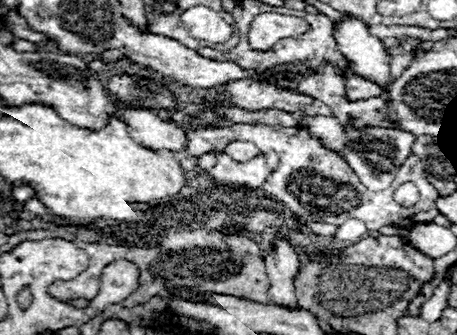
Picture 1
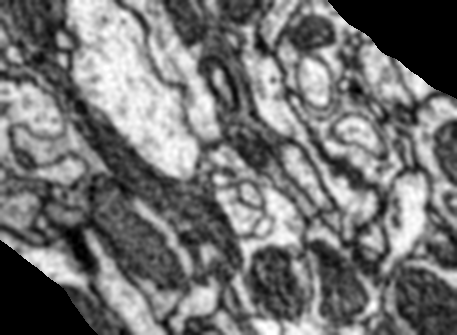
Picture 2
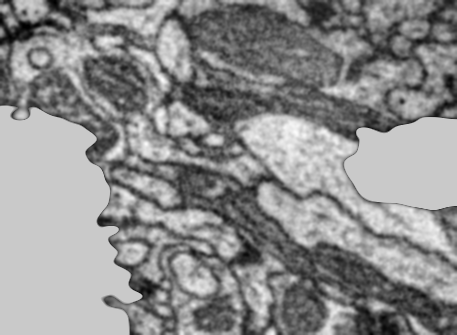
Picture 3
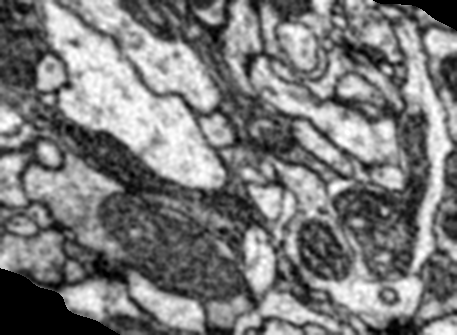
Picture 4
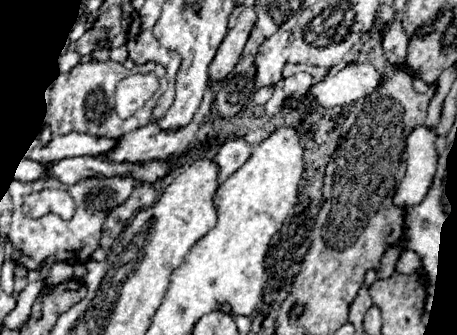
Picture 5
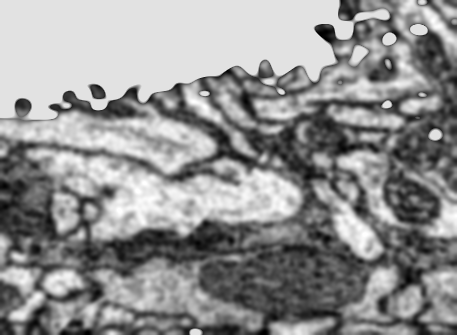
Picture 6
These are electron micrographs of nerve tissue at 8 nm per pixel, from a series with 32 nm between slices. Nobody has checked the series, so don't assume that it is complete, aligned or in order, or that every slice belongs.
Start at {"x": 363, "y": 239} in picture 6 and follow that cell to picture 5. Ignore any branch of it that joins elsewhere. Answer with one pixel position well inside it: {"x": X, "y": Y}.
{"x": 352, "y": 82}

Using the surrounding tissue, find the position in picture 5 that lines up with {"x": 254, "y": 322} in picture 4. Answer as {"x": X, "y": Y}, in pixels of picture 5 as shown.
{"x": 416, "y": 75}

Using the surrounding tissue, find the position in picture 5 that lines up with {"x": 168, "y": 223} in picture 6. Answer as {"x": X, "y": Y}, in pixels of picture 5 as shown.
{"x": 261, "y": 237}

